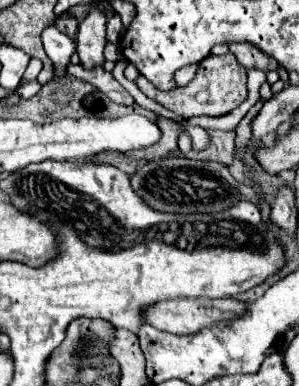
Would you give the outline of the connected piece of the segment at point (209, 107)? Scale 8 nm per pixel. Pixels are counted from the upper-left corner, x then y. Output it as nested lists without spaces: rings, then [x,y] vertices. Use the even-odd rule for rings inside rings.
[[[230,52],[220,56],[210,54],[200,62],[195,78],[183,88],[175,88],[171,92],[161,92],[151,82],[147,82],[147,78],[143,78],[143,76],[139,76],[135,80],[135,84],[139,86],[139,90],[147,98],[153,98],[161,106],[165,106],[165,108],[169,108],[169,110],[173,110],[185,118],[191,118],[191,116],[225,116],[231,110],[235,110],[247,98],[247,68],[241,66],[237,62],[237,58]],[[227,64],[229,64],[229,74],[225,72]]]

